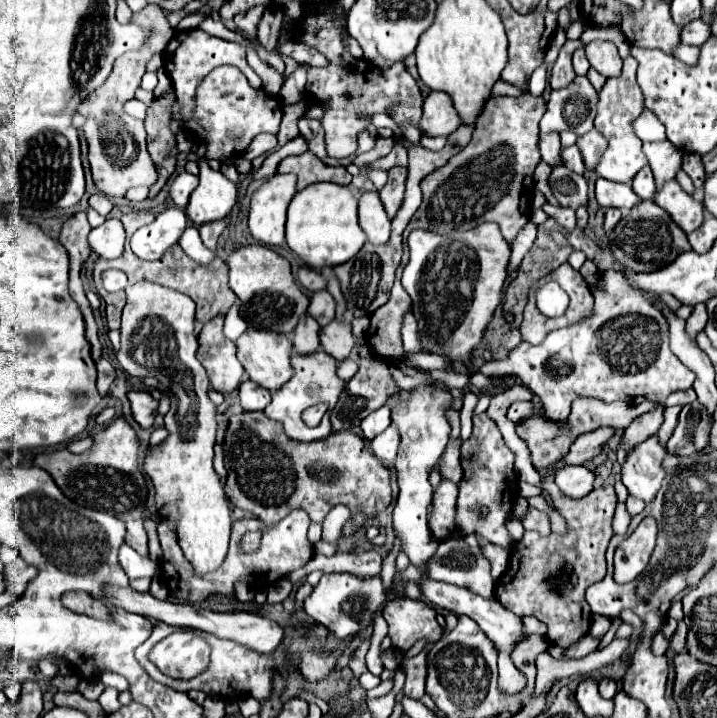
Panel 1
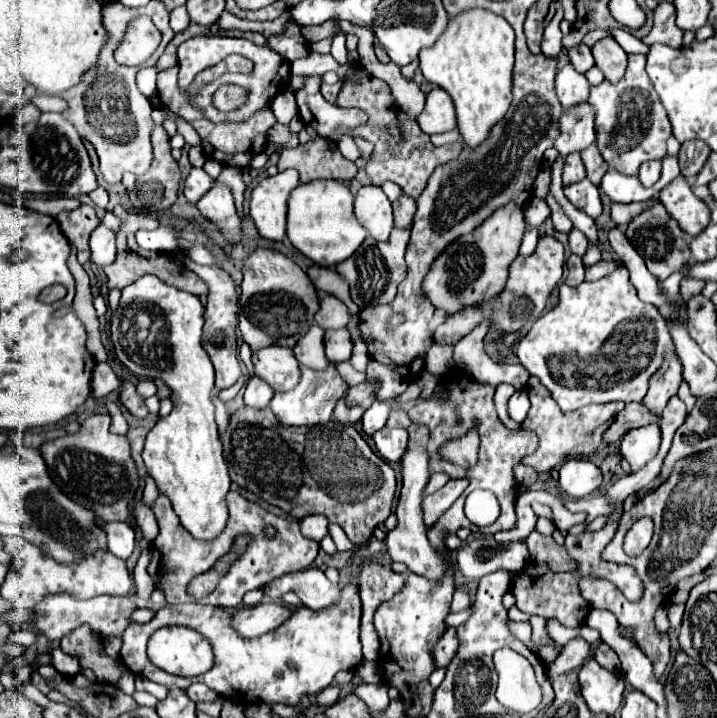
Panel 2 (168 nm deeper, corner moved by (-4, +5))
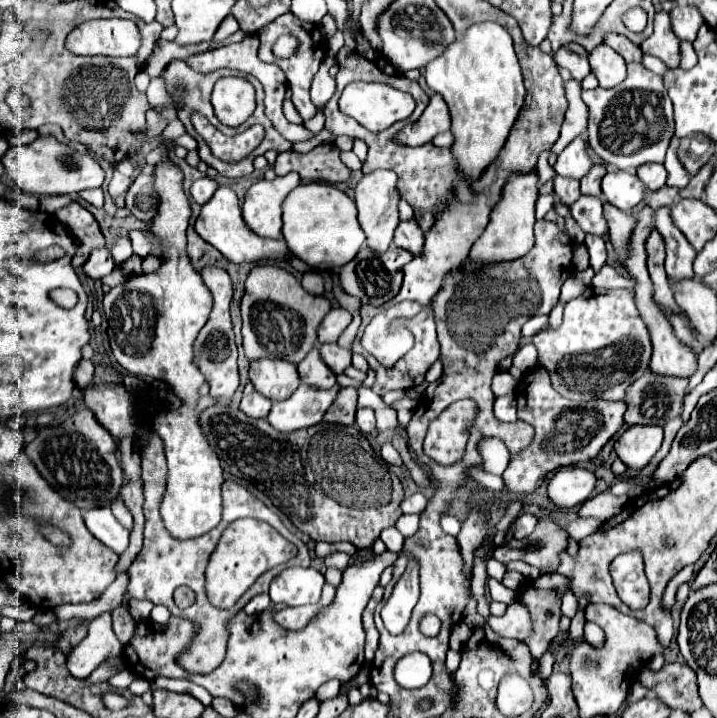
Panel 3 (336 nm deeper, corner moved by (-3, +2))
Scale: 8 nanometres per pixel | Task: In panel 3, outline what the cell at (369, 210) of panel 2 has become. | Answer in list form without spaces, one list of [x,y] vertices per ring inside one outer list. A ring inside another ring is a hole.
[[[375,169],[373,173],[365,173],[355,185],[355,203],[359,211],[361,229],[367,235],[367,247],[373,251],[389,249],[393,241],[393,233],[399,225],[399,191],[397,191],[397,173],[389,169]]]

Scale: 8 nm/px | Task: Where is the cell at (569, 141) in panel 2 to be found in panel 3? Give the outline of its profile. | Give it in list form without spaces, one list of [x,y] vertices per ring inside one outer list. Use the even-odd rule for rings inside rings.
[[[577,137],[573,139],[565,151],[557,157],[557,163],[555,163],[555,171],[557,175],[561,177],[569,177],[569,179],[583,179],[585,173],[589,173],[591,169],[591,159],[585,151],[585,139],[583,137]]]

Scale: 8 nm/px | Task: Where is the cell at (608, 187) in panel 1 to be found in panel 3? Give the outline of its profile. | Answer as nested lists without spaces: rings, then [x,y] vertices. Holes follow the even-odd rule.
[[[609,171],[603,177],[603,197],[621,211],[631,211],[645,199],[645,185],[627,171]]]

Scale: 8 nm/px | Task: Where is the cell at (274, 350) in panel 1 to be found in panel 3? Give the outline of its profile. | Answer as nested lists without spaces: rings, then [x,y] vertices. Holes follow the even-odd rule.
[[[257,359],[249,367],[249,379],[257,393],[271,401],[283,401],[299,387],[297,367],[283,359]]]

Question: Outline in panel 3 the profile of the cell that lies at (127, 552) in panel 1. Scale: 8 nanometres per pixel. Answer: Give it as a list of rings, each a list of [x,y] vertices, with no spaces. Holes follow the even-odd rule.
[[[109,507],[99,509],[87,509],[83,513],[87,529],[111,551],[121,555],[129,545],[129,531],[113,517]]]

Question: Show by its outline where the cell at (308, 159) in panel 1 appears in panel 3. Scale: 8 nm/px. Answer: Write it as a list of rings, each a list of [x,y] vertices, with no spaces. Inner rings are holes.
[[[319,145],[309,153],[279,153],[275,161],[275,173],[287,175],[297,171],[303,181],[325,181],[339,183],[349,177],[349,169],[339,159],[339,149],[335,145]]]

